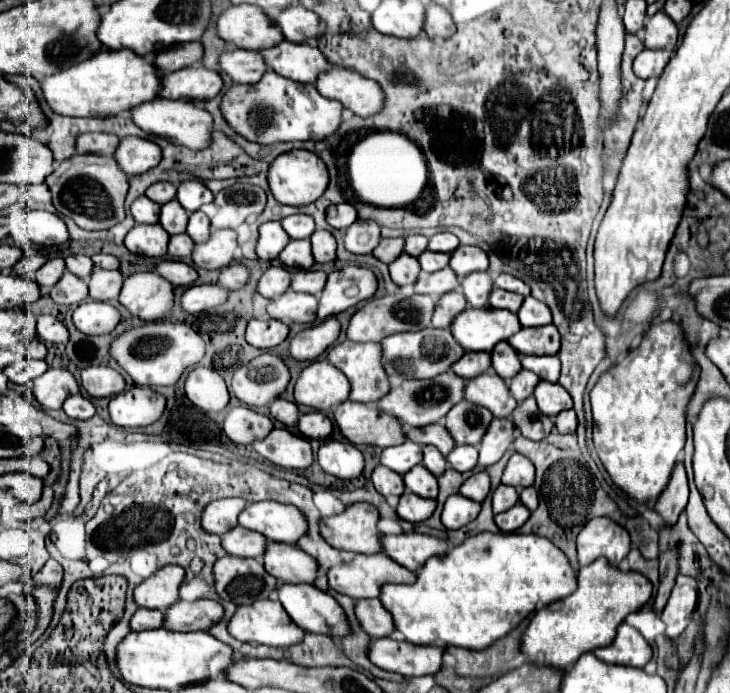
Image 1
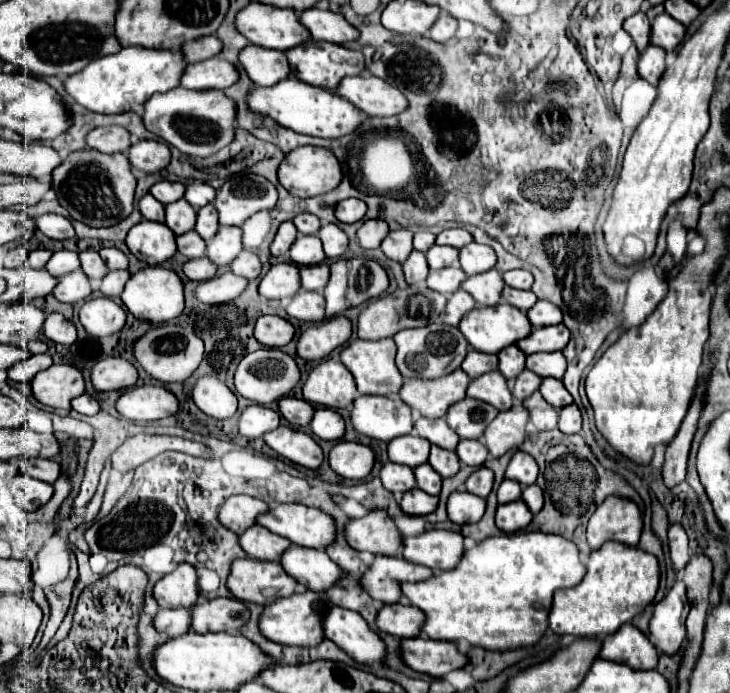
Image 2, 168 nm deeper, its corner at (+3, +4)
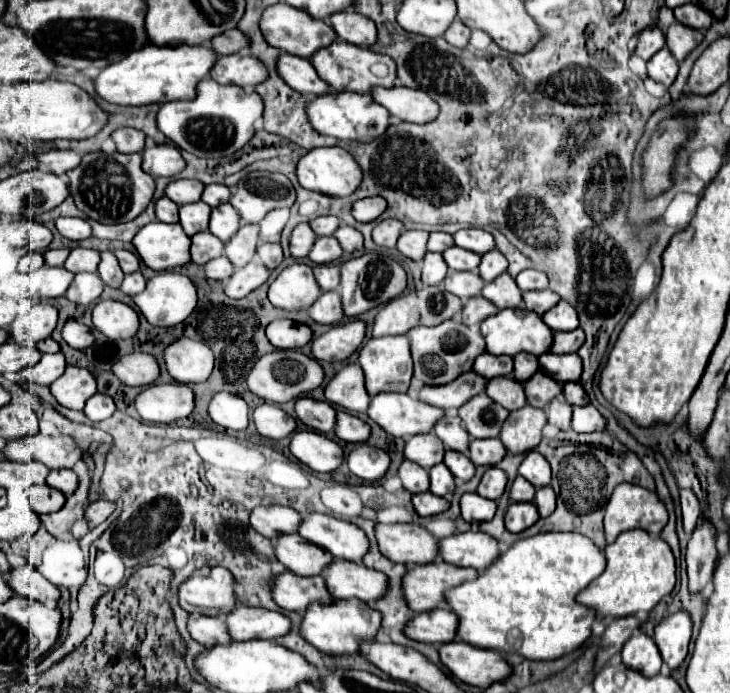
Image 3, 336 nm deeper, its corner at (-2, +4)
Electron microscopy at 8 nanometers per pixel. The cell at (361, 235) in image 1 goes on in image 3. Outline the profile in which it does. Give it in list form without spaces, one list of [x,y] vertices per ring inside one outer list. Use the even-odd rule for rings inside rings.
[[[381,220],[377,226],[375,226],[375,232],[373,232],[373,242],[377,246],[385,246],[385,248],[395,248],[395,242],[397,238],[401,236],[403,232],[403,224],[399,220]]]

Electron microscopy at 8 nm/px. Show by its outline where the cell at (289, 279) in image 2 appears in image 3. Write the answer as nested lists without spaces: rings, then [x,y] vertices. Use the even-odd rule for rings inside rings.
[[[307,264],[287,266],[269,286],[269,302],[283,310],[305,310],[319,296],[313,270]]]

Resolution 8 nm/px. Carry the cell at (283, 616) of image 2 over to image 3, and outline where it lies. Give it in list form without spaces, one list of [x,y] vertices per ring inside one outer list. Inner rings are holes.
[[[347,598],[347,600],[333,600],[331,604],[311,602],[301,616],[299,634],[317,650],[341,656],[357,652],[359,638],[373,638],[379,628],[381,628],[381,614],[377,610],[369,608],[365,602],[357,598]]]

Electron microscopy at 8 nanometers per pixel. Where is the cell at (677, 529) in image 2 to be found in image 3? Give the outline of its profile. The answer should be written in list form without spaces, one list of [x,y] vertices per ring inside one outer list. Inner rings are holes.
[[[681,490],[681,514],[685,534],[693,534],[699,520],[699,502],[691,490]]]

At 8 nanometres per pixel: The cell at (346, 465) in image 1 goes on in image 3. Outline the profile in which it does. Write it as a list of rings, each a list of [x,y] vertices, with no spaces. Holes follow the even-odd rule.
[[[367,442],[355,444],[355,448],[347,456],[347,464],[351,474],[355,474],[361,480],[377,482],[389,468],[389,454],[381,448],[375,448]]]

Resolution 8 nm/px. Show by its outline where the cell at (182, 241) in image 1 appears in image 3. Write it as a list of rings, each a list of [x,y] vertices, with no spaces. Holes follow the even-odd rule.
[[[199,232],[191,236],[191,260],[195,264],[205,264],[223,254],[223,242],[211,232]]]

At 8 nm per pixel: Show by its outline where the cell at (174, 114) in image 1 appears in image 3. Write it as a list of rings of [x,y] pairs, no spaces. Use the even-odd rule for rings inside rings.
[[[203,78],[197,84],[197,96],[193,100],[165,102],[157,112],[159,130],[173,140],[181,150],[187,150],[201,158],[223,158],[241,150],[255,134],[255,122],[263,114],[263,100],[257,92],[241,86],[221,86],[211,78]]]

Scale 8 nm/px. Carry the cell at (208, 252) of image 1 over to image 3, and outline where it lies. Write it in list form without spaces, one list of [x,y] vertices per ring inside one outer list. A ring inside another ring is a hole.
[[[251,224],[251,226],[241,226],[241,230],[223,244],[223,254],[229,258],[229,262],[235,268],[243,268],[245,264],[249,264],[255,256],[255,248],[257,248],[257,236],[259,226]]]

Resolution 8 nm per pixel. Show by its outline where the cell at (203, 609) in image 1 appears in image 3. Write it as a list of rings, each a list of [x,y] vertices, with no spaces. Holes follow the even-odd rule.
[[[237,604],[225,616],[225,626],[227,626],[231,640],[237,640],[237,642],[253,640],[253,638],[273,640],[277,636],[287,634],[291,628],[291,622],[287,616],[279,612]]]

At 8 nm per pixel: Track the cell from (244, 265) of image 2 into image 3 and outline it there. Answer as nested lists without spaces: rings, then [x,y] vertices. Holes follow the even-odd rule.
[[[259,244],[257,246],[257,258],[267,266],[269,270],[277,268],[283,260],[283,250],[279,244]]]

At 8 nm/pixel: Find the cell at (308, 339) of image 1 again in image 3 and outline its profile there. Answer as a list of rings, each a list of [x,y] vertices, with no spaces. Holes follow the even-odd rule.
[[[347,320],[315,338],[311,342],[311,352],[317,360],[339,362],[349,358],[361,346],[363,338],[365,338],[365,322]]]

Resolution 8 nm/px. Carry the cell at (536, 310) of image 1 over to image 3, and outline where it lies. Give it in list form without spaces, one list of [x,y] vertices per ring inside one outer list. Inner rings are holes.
[[[559,300],[559,304],[555,304],[551,310],[547,310],[541,318],[551,330],[575,330],[579,326],[575,308],[571,304],[567,304],[565,300]]]

